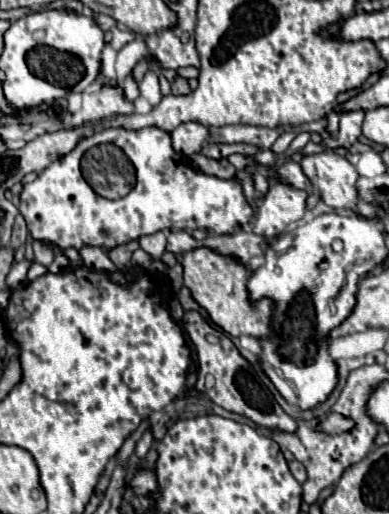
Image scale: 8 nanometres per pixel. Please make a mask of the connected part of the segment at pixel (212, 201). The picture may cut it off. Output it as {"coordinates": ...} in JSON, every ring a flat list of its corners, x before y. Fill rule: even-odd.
{"coordinates":[[107,128,89,138,83,138,69,154,47,166,33,182,23,186,19,212,35,240,57,244,63,250,69,246,79,250,83,244,109,250,145,234,173,228,211,228,217,234,231,234,253,218,253,208,247,204,237,180,221,180,217,176,201,174,189,164,179,164,179,156,171,146,169,134,159,128],[101,142,117,144,137,170,137,184,127,196,119,200,101,198,81,178,81,156,85,150]]}

